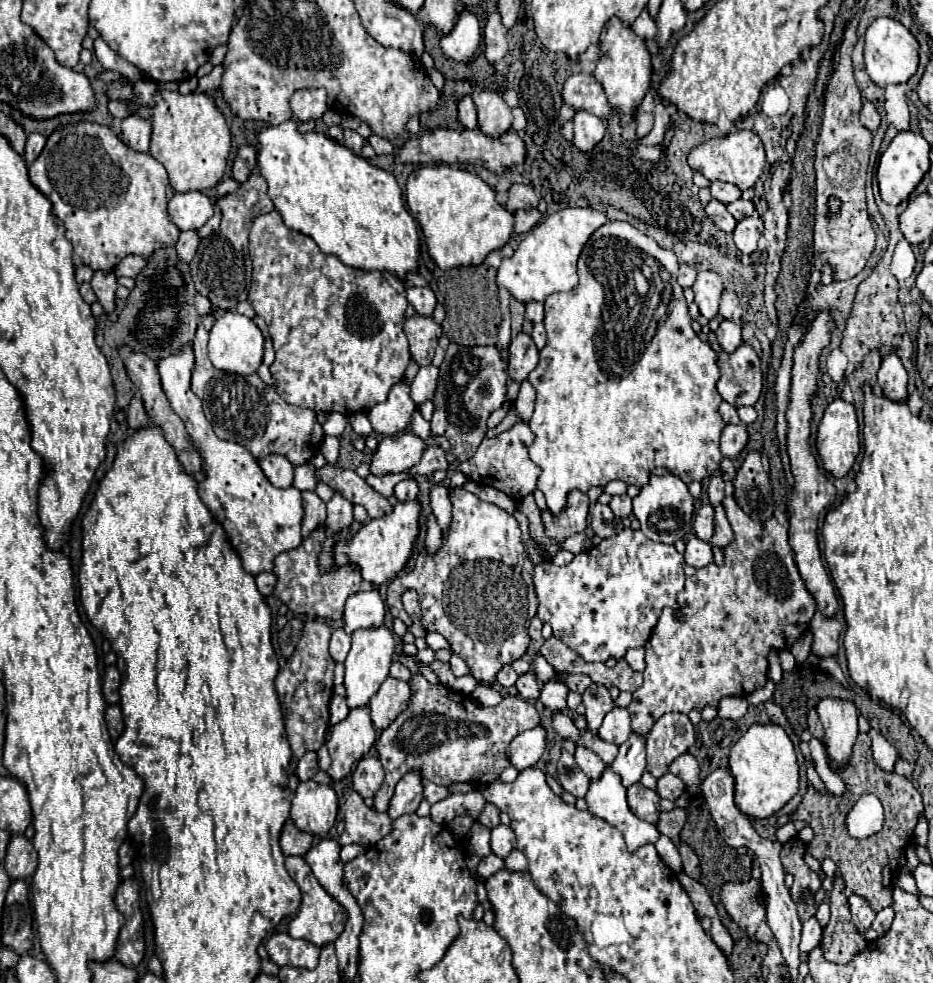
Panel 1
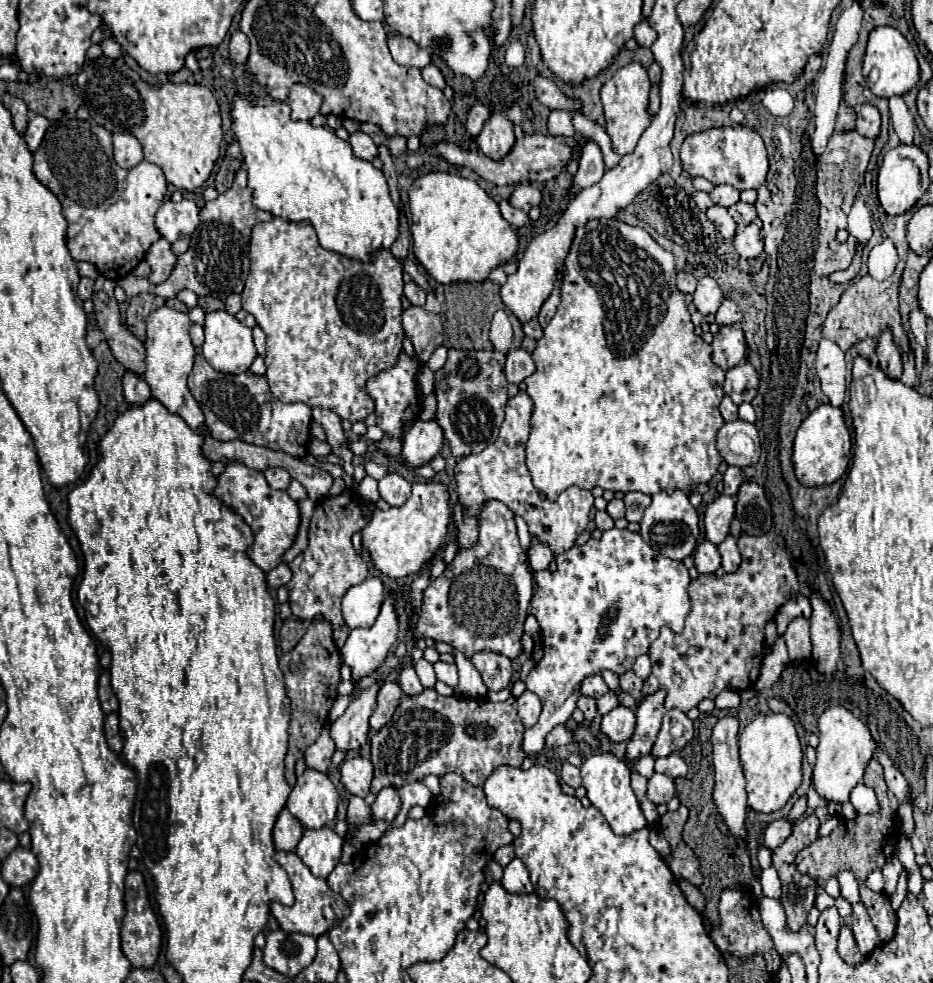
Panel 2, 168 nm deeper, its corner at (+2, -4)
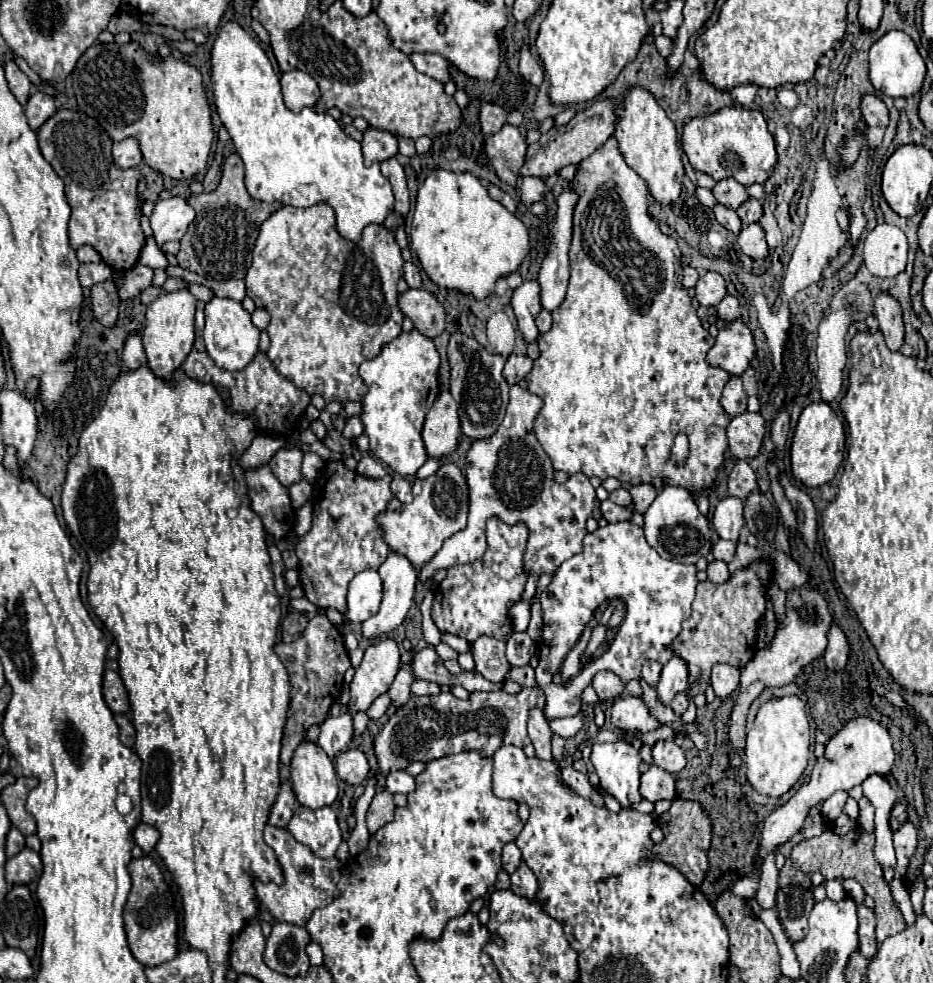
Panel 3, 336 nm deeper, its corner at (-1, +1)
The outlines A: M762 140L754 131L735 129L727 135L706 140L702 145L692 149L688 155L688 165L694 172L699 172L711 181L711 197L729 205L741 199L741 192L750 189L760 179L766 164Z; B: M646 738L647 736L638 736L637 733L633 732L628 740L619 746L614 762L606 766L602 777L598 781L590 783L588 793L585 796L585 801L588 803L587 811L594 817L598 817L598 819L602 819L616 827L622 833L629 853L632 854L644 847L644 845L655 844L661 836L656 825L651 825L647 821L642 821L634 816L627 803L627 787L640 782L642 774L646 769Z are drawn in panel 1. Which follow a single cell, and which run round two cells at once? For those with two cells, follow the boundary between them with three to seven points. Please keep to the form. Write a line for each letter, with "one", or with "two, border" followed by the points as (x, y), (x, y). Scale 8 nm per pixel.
A: two, border (711, 182), (713, 180), (731, 182), (741, 191)
B: two, border (609, 765), (609, 768), (618, 776), (618, 779), (626, 788)

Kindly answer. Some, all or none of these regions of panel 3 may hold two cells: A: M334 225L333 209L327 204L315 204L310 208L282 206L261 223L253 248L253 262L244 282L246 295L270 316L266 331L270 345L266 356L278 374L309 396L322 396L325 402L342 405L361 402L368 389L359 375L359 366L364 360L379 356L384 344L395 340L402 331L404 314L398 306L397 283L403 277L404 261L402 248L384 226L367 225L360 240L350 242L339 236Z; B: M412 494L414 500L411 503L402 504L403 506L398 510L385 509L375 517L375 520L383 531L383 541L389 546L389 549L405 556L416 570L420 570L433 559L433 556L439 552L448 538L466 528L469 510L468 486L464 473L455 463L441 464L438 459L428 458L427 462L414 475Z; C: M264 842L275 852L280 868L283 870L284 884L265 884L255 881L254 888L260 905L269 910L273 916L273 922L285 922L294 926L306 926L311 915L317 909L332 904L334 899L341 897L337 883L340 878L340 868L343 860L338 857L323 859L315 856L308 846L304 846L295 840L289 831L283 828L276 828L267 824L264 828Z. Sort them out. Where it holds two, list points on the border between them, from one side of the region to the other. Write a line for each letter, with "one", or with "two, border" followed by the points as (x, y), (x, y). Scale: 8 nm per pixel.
A: one
B: two, border (441, 464), (435, 473), (426, 477), (414, 478)
C: one

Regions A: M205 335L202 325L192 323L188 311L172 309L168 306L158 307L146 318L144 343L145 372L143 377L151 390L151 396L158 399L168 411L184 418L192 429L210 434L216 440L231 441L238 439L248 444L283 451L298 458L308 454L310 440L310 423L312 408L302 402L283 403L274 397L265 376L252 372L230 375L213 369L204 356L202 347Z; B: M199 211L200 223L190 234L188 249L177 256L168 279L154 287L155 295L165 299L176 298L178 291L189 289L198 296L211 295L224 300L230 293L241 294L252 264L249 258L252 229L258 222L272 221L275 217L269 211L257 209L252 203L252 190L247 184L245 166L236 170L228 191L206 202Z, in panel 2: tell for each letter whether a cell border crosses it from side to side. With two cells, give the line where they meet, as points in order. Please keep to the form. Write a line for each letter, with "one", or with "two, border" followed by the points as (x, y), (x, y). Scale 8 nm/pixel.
A: two, border (193, 323), (188, 333), (195, 354), (186, 383), (203, 415), (204, 424), (209, 433)
B: one

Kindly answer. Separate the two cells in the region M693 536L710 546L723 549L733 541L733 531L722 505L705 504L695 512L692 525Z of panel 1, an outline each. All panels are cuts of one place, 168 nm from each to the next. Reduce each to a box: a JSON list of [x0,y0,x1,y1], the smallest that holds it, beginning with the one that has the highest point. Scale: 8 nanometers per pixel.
[[693,504,714,543],[709,505,733,549]]

